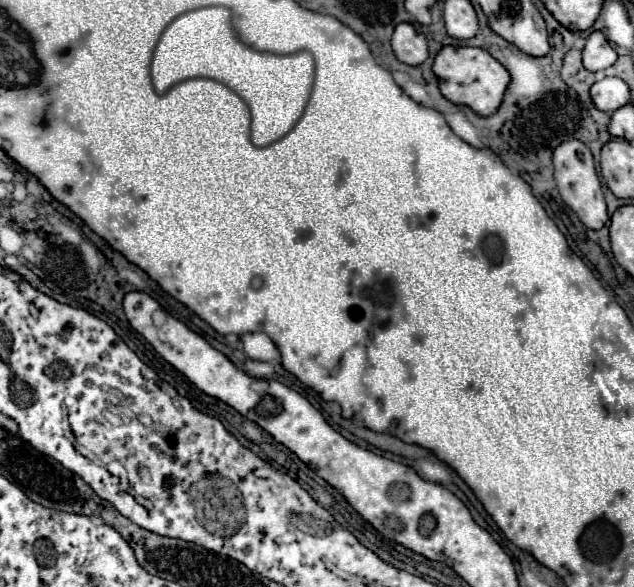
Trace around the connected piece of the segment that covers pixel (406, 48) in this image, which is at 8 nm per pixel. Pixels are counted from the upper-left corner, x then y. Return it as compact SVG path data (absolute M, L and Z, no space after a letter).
M399 24L393 32L391 46L395 56L409 66L419 66L427 60L427 38L419 34L411 24Z

